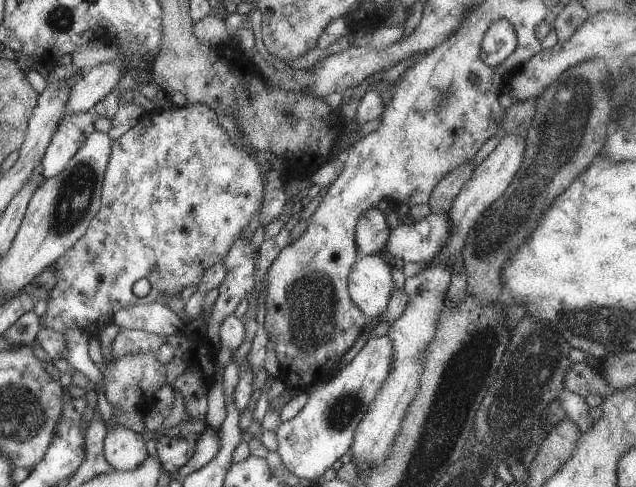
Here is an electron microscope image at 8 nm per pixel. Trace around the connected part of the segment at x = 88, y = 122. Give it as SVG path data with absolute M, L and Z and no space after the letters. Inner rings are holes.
M93 108L81 113L75 112L62 116L41 160L42 175L45 178L53 177L65 167L69 158L73 157L73 154L94 130L93 122L96 118Z

